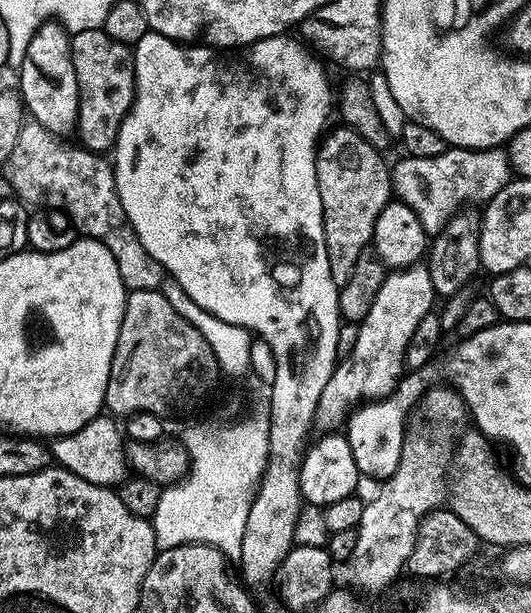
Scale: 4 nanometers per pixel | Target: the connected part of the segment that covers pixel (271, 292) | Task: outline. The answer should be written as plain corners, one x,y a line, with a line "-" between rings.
147,32
133,46
135,102
131,104
131,110
127,112
127,117
121,123
113,146
115,190
121,199
121,207
127,216
127,223
133,227
137,244
145,247
145,251
149,251
149,255
153,255
153,259
161,263
164,274
170,280
172,277
183,288
184,295
197,308
212,313
211,317
216,321
248,329
258,340
269,343
277,359
277,375
269,383
271,418
268,419
267,466
264,468
259,488
249,509
241,540
241,553
237,560
242,584
251,591
263,589
270,581
272,584
276,580
285,555
289,555
289,551
295,545
294,529
301,508
299,463
305,449
303,440
306,439
307,432
312,432
321,391
325,391
325,383
329,383
337,364
337,339
341,324
339,286
333,283
333,275
329,271
329,255
325,251
321,191
317,187
317,167
315,166
315,151
319,148
321,134
324,132
323,124
326,123
327,116
333,113
333,85
331,89
330,83
327,82
327,73
323,70
324,62
302,40
292,37
291,35
280,35
261,39
234,55
228,55
214,47
198,43
180,43
160,33

